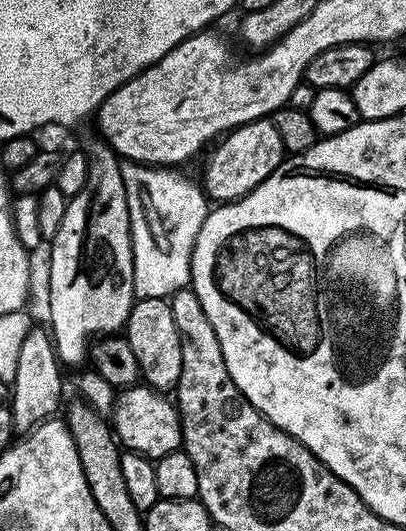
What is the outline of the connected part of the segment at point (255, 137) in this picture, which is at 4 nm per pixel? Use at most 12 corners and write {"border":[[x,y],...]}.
{"border":[[269,119],[240,125],[205,165],[217,203],[259,187],[287,156]]}

